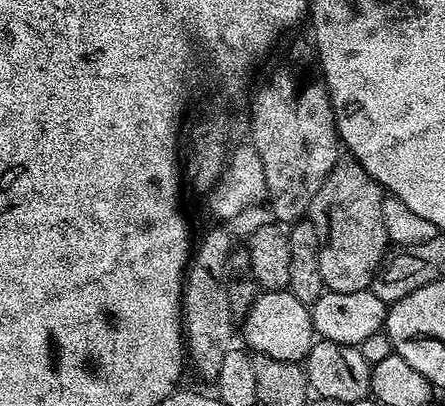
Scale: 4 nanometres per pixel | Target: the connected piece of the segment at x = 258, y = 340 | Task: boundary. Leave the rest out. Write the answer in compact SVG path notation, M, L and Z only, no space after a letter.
M288 291L262 292L245 315L243 324L245 324L246 341L244 344L254 354L271 359L304 362L315 340L310 306L295 299L295 295Z

